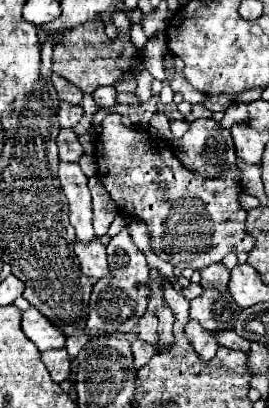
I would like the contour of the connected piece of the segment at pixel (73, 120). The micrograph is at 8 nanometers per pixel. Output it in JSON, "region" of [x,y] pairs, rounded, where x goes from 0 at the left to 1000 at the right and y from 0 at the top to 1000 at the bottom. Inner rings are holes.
{"region":[[[227,252],[219,257],[219,306],[227,311],[279,311],[309,287],[309,267],[294,257]]]}

